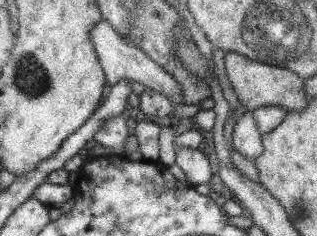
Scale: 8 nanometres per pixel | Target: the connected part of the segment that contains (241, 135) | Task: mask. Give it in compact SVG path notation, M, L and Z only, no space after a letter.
M248 111L236 121L233 144L243 157L252 161L264 151L262 134L257 128L253 111Z

